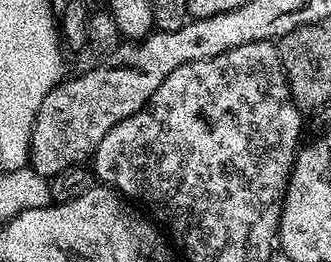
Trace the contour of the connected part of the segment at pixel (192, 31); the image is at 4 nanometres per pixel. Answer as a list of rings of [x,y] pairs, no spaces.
[[[188,22],[175,32],[155,30],[145,40],[137,41],[137,44],[121,45],[112,54],[112,60],[118,63],[116,65],[110,60],[78,74],[82,76],[74,76],[71,80],[70,77],[63,79],[62,83],[57,84],[50,91],[48,98],[44,98],[44,102],[40,102],[39,114],[35,119],[31,134],[29,167],[42,176],[53,178],[66,169],[81,165],[85,161],[82,160],[85,156],[86,159],[93,157],[94,149],[98,147],[99,141],[112,126],[118,125],[124,118],[141,110],[172,70],[188,61],[206,60],[208,57],[216,57],[224,52],[222,48],[212,48],[209,44],[203,43],[203,25],[201,23]]]

